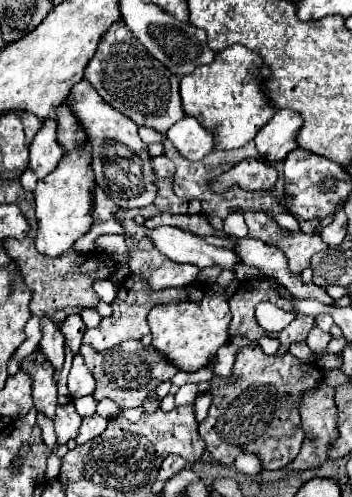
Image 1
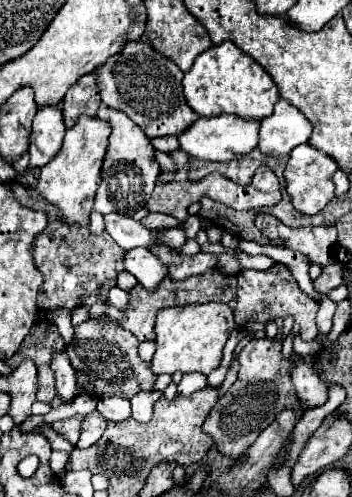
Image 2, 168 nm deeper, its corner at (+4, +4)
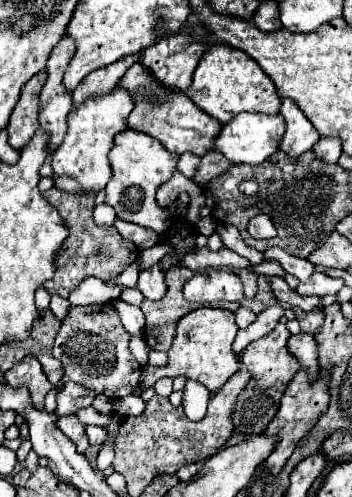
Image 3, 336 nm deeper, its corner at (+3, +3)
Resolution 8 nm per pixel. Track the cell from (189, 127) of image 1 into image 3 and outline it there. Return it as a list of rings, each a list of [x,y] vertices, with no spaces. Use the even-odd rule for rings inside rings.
[[[241,112],[229,124],[221,128],[217,138],[213,140],[213,150],[221,152],[233,164],[261,164],[271,154],[277,152],[279,136],[283,134],[283,118],[279,114],[255,114],[255,112]]]

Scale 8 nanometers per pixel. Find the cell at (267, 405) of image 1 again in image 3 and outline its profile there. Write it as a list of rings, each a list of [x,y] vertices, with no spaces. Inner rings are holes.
[[[277,324],[273,328],[271,334],[251,342],[243,354],[241,354],[241,362],[243,366],[249,370],[251,374],[251,380],[247,382],[247,386],[243,388],[243,392],[239,394],[237,398],[237,406],[233,410],[233,428],[235,432],[243,434],[245,438],[253,438],[253,436],[259,436],[267,424],[273,420],[273,416],[277,414],[277,408],[279,408],[279,402],[281,402],[281,396],[283,392],[287,390],[287,384],[289,380],[299,372],[299,362],[287,352],[287,338],[291,336],[291,332],[287,330],[285,324]]]

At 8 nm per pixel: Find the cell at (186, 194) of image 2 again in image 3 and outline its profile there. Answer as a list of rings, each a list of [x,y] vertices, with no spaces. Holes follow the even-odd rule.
[[[211,150],[211,152],[207,152],[207,154],[201,156],[201,164],[199,164],[199,168],[195,170],[193,182],[203,188],[211,178],[215,178],[215,176],[227,172],[229,166],[231,166],[231,162],[223,160],[223,156],[219,156],[219,152],[213,152],[213,150]]]

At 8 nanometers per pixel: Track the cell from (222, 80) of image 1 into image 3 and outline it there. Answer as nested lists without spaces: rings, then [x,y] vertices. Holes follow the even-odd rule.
[[[213,44],[205,50],[195,74],[193,84],[185,90],[193,104],[203,112],[217,118],[219,122],[229,122],[239,112],[263,112],[277,114],[281,98],[275,90],[275,84],[259,68],[259,64],[241,50],[235,50],[229,44]]]

